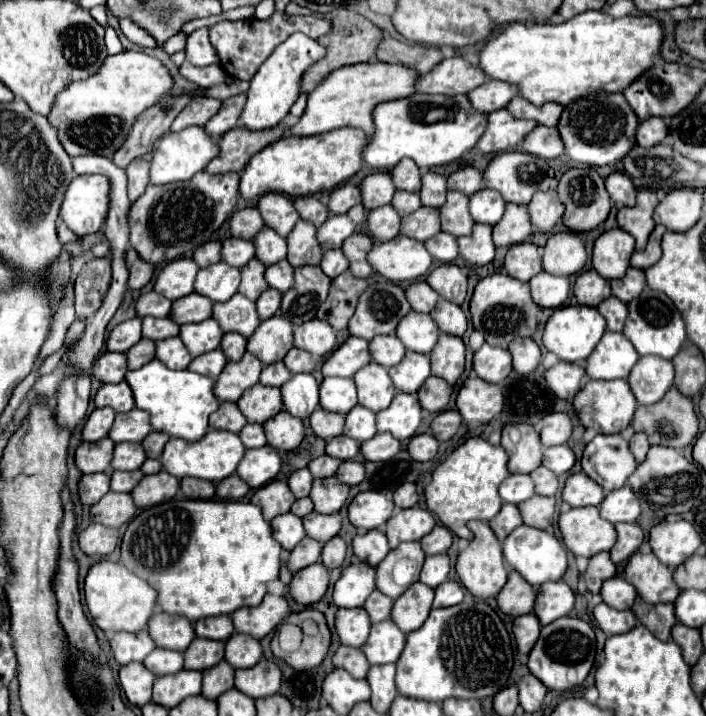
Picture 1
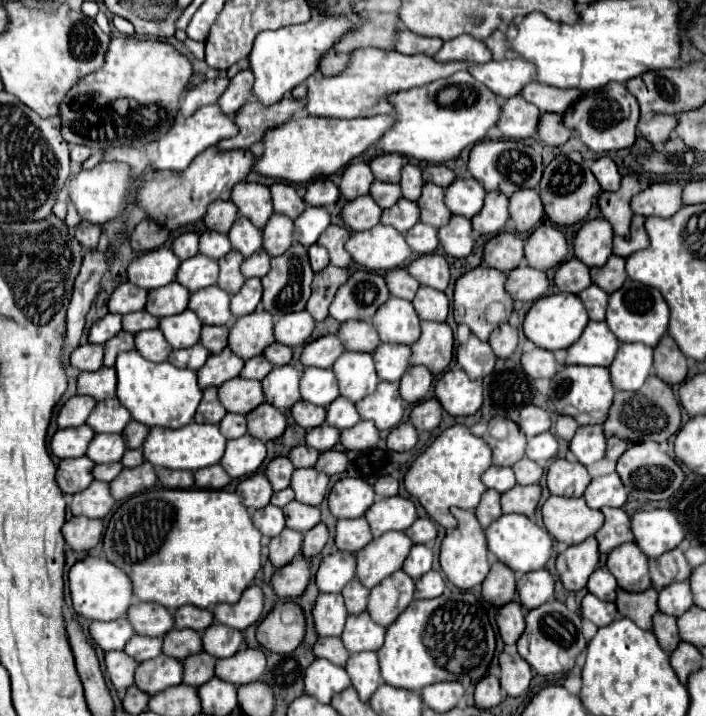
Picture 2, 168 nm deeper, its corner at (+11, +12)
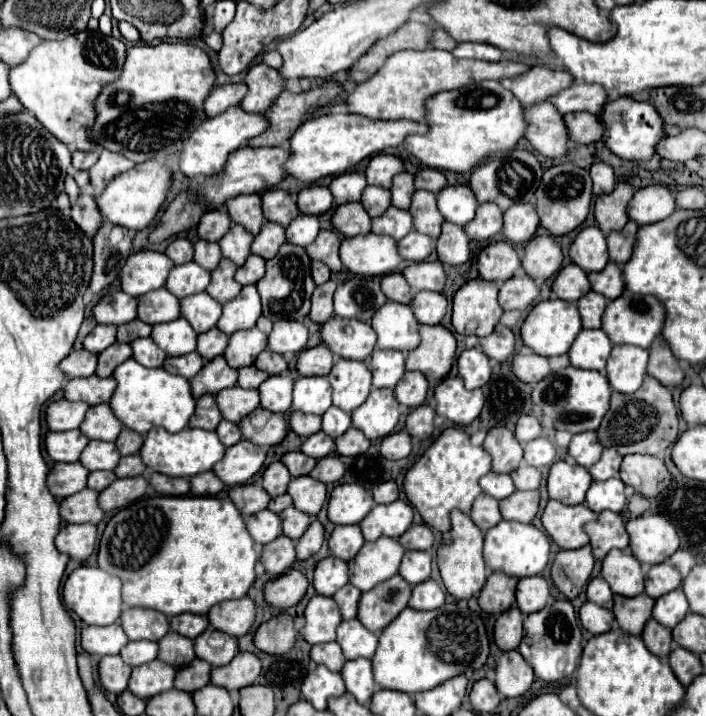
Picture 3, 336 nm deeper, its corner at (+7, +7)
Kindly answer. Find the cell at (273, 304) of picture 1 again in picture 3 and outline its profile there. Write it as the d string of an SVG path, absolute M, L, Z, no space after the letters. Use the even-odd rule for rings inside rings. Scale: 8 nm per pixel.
M244 285L238 297L234 297L222 307L222 317L216 323L216 327L226 335L232 335L242 329L252 329L260 313L262 307L260 307L260 295L256 291L256 285Z

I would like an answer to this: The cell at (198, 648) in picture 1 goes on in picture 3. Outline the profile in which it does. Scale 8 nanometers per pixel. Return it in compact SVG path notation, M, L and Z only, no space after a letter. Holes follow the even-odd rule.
M174 631L166 633L158 641L158 647L160 647L158 659L164 661L164 663L168 663L168 665L174 665L174 667L188 665L196 657L194 655L194 643L188 637L180 637Z

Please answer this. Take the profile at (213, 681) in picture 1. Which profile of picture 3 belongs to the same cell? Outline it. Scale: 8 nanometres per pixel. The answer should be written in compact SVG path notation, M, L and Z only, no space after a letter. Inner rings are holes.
M194 659L176 671L174 687L180 691L188 691L188 693L206 687L210 683L210 669L212 665L208 665L206 661Z

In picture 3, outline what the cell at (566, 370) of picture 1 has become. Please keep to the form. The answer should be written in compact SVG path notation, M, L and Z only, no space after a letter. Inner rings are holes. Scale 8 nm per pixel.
M516 353L512 359L512 371L524 383L538 383L542 377L550 373L550 365L548 365L548 359L536 353L530 353L530 355Z

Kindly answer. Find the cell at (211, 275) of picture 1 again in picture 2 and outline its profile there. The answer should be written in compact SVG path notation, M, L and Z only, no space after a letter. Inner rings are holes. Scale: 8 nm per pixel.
M198 254L180 264L180 268L176 272L176 282L186 286L190 292L196 292L196 290L216 284L218 270L220 268L218 268L216 260L212 260L210 256Z

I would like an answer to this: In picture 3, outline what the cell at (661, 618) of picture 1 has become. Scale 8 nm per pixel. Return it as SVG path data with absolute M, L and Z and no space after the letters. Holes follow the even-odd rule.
M646 593L636 595L636 597L622 597L614 595L614 617L620 625L620 629L628 635L640 635L646 621L652 615L654 599L648 597Z

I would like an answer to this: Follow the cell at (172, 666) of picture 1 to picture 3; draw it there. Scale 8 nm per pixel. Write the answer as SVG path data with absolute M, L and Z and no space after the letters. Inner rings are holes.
M130 641L120 651L120 657L130 667L138 667L138 665L144 665L144 663L154 661L156 659L156 653L158 653L158 643L154 643L154 641Z

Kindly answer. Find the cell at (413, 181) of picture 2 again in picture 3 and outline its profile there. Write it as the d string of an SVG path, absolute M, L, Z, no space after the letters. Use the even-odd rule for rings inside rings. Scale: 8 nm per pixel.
M402 171L394 177L394 183L392 183L392 205L398 207L398 209L408 209L410 207L410 197L414 193L414 175Z

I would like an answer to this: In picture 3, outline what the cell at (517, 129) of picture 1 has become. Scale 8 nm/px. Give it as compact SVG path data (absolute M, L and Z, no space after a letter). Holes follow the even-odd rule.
M538 103L526 109L526 139L536 151L550 159L560 159L570 153L572 143L564 125L564 115L552 103Z

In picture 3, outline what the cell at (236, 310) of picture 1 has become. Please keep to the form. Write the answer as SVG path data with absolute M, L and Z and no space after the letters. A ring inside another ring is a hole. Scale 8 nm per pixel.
M198 293L180 301L180 315L192 325L192 329L196 329L196 333L204 333L220 319L222 305L208 293Z

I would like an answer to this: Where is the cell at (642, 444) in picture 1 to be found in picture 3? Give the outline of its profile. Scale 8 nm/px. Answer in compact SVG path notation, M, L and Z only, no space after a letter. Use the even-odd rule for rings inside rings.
M604 449L602 451L602 457L596 465L592 465L588 471L592 475L594 481L606 481L606 479L612 479L612 477L618 477L618 471L620 471L620 463L622 463L622 457L616 453L616 449Z

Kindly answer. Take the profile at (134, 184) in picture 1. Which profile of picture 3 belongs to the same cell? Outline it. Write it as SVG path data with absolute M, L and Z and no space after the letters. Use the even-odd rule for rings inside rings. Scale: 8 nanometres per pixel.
M104 149L98 163L90 169L90 185L94 187L94 195L98 197L104 191L104 185L108 185L108 181L112 177L126 173L132 167L134 167L134 163L130 159L126 159L124 155L110 153Z

